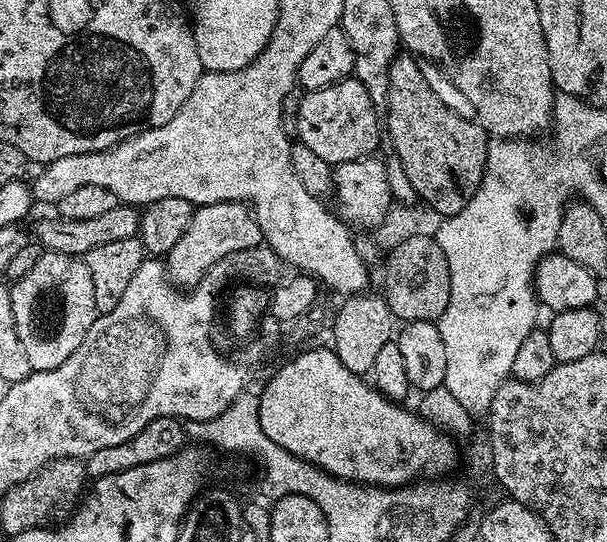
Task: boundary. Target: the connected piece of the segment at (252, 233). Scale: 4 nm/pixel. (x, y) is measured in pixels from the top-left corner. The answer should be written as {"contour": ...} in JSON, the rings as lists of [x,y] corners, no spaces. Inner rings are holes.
{"contour":[[[216,202],[196,207],[191,216],[191,224],[187,224],[187,232],[179,236],[175,248],[167,255],[167,273],[174,286],[192,288],[197,281],[223,256],[231,256],[231,252],[243,252],[262,245],[261,229],[252,209],[244,202]]]}

